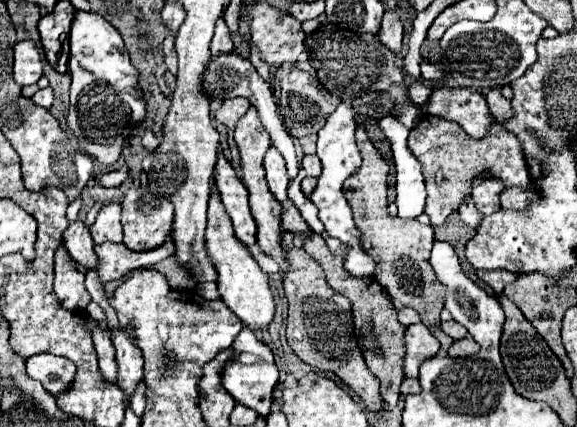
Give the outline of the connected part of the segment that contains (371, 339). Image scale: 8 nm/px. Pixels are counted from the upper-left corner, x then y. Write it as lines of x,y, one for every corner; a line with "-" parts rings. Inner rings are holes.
310,234
306,240
304,240
304,246
302,246
320,266
322,270
326,272
326,280
328,284
342,296
346,296
350,302
352,302
352,314
354,314
354,334
356,334
356,340
358,340
358,346
362,348
362,356
370,368
370,372
380,380
380,394
382,394
382,400
394,408
396,402
398,402
398,396
400,396
400,382
404,378
404,372
402,372
402,354
404,354
404,342
402,342
402,336
404,336
404,326
396,320
396,308
394,304
384,296
382,292
382,286
374,280
374,278
354,278
350,276
344,266
342,266
342,260
336,258
324,238
320,234

